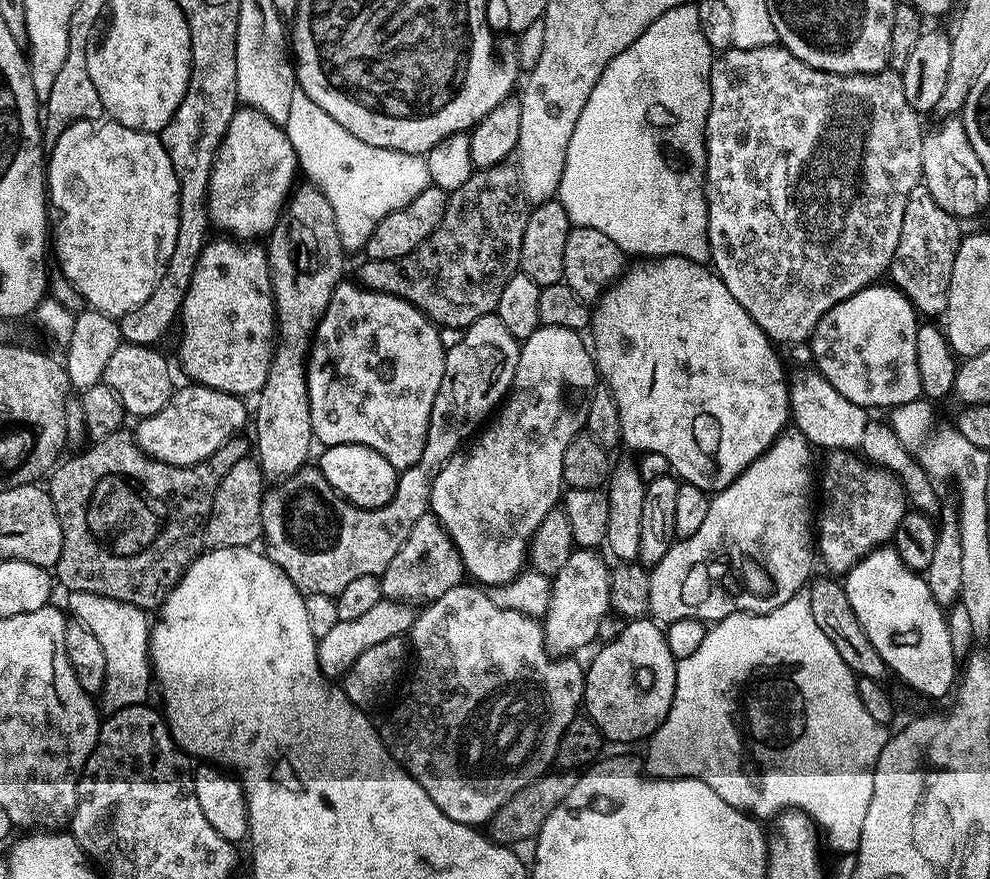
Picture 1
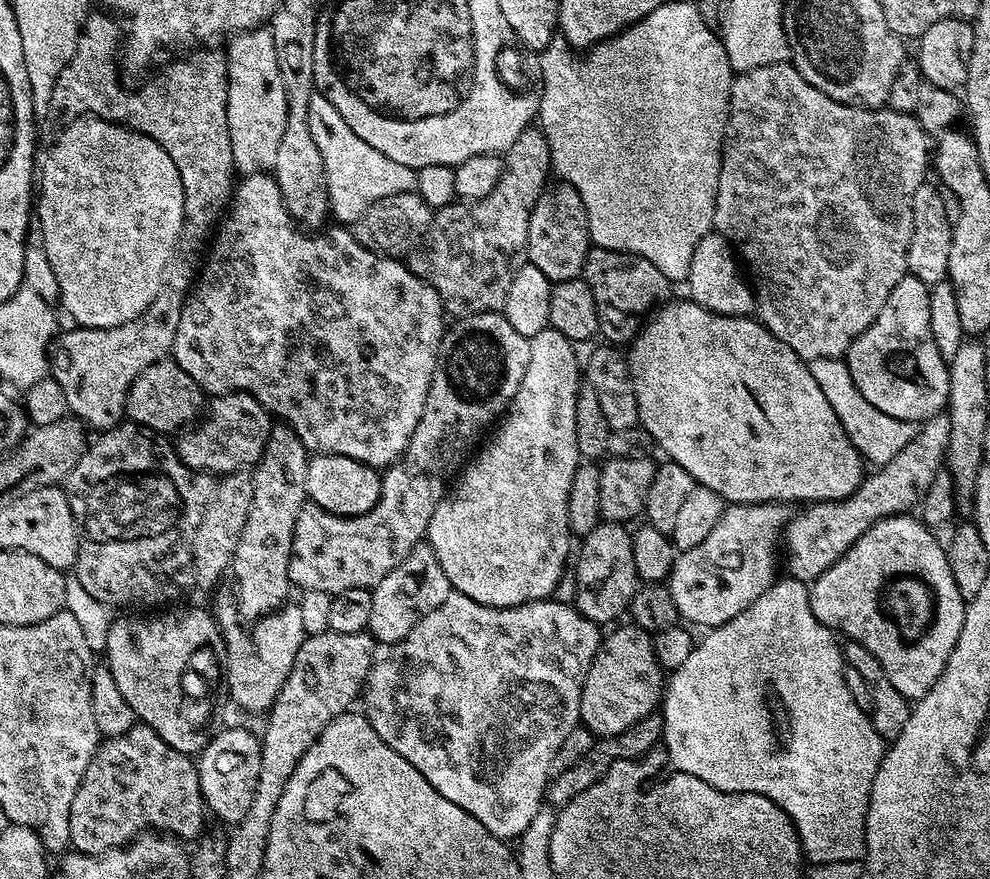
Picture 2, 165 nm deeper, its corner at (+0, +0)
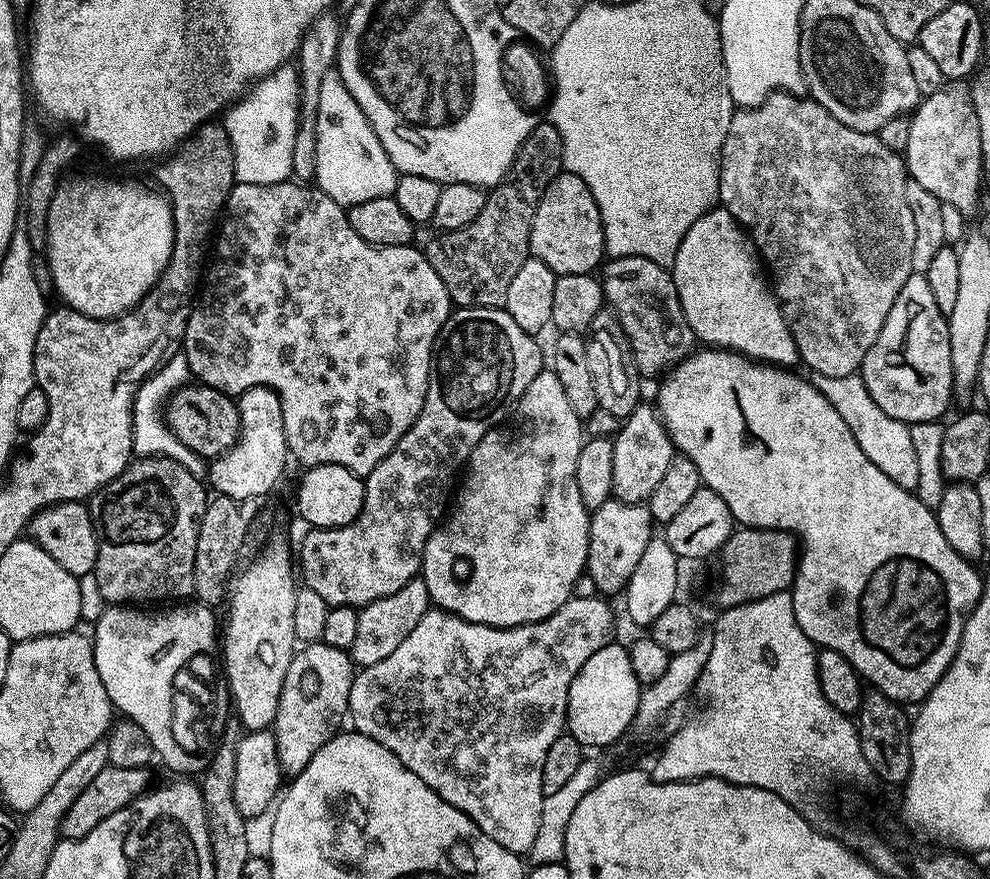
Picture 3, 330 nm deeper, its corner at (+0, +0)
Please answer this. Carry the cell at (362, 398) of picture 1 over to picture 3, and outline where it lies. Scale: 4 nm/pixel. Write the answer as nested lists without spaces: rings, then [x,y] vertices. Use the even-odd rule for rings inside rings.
[[[285,182],[282,184],[271,184],[270,186],[233,183],[230,194],[228,195],[228,201],[224,203],[224,211],[222,213],[222,219],[218,224],[218,231],[214,236],[214,243],[210,248],[210,259],[207,261],[206,271],[202,276],[202,287],[199,289],[198,299],[195,301],[192,311],[188,313],[182,354],[188,363],[189,373],[191,373],[197,381],[201,384],[208,385],[210,388],[216,388],[220,392],[239,394],[245,392],[247,388],[269,388],[270,390],[274,390],[278,394],[280,405],[282,406],[282,426],[286,430],[288,451],[291,459],[295,461],[295,463],[297,460],[298,463],[304,464],[303,466],[307,466],[308,468],[313,468],[319,464],[337,464],[338,466],[346,466],[346,470],[350,470],[355,476],[366,478],[370,474],[370,470],[374,470],[374,466],[378,466],[378,462],[382,462],[382,458],[386,458],[386,454],[390,454],[390,450],[394,450],[394,446],[402,438],[402,434],[406,434],[406,430],[410,430],[410,426],[414,426],[414,422],[426,402],[428,375],[430,374],[430,366],[432,365],[432,347],[436,341],[436,336],[442,330],[442,326],[448,320],[448,314],[453,311],[453,308],[452,299],[446,290],[446,286],[442,282],[442,278],[438,278],[434,266],[430,266],[427,255],[425,255],[421,249],[419,252],[416,246],[412,244],[386,246],[385,248],[374,244],[367,244],[365,240],[358,238],[358,234],[354,234],[354,230],[348,221],[348,213],[345,205],[334,202],[334,198],[330,198],[325,192],[321,192],[319,188],[315,186],[305,186],[300,182]]]

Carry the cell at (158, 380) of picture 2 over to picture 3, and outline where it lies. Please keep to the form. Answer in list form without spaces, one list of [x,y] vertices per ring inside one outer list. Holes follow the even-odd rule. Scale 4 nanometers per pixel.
[[[189,382],[168,397],[162,415],[171,430],[194,454],[215,458],[229,452],[240,439],[240,405],[229,393],[220,392],[199,382]]]

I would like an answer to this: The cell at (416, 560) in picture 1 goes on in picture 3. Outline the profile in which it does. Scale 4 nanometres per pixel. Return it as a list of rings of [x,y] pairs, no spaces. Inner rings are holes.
[[[423,578],[406,582],[402,590],[364,605],[359,609],[358,630],[354,637],[354,646],[350,649],[353,665],[369,668],[374,666],[374,662],[382,662],[382,658],[387,658],[405,640],[406,634],[410,634],[410,630],[414,630],[414,626],[422,622],[422,614],[426,614],[429,607],[428,591]]]

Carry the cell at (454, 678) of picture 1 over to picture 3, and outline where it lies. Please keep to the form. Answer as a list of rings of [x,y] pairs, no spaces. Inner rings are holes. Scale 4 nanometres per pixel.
[[[575,597],[550,618],[513,628],[495,628],[466,622],[435,606],[422,614],[422,622],[382,662],[360,668],[353,675],[348,699],[351,727],[374,738],[410,771],[418,774],[450,806],[462,810],[498,846],[528,854],[537,837],[545,798],[542,762],[546,750],[565,731],[570,682],[586,658],[609,643],[612,612],[604,598]]]

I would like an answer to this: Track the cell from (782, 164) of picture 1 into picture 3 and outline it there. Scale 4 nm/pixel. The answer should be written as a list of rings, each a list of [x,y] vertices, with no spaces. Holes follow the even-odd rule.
[[[772,92],[765,100],[759,101],[755,106],[744,106],[741,110],[733,111],[730,118],[730,130],[726,134],[726,142],[722,146],[722,154],[720,155],[720,199],[719,203],[737,220],[741,228],[748,233],[748,239],[752,241],[756,251],[762,261],[763,267],[766,269],[767,275],[770,277],[771,287],[774,289],[776,301],[780,304],[782,318],[786,322],[786,326],[790,330],[790,334],[796,343],[796,355],[808,368],[813,368],[816,376],[829,376],[830,378],[842,378],[843,376],[851,376],[857,373],[860,368],[861,361],[864,360],[866,354],[870,350],[870,346],[874,344],[880,330],[882,322],[886,320],[886,314],[890,312],[890,306],[894,306],[894,298],[898,298],[898,290],[902,290],[902,286],[906,282],[906,278],[913,275],[912,270],[912,251],[914,250],[914,214],[910,214],[910,206],[906,206],[906,182],[909,175],[905,169],[905,157],[894,150],[886,150],[886,146],[882,146],[879,135],[875,132],[859,132],[850,126],[846,126],[842,122],[838,122],[838,118],[834,118],[834,114],[830,114],[830,110],[826,110],[819,102],[811,98],[805,98],[800,94],[791,92]]]

